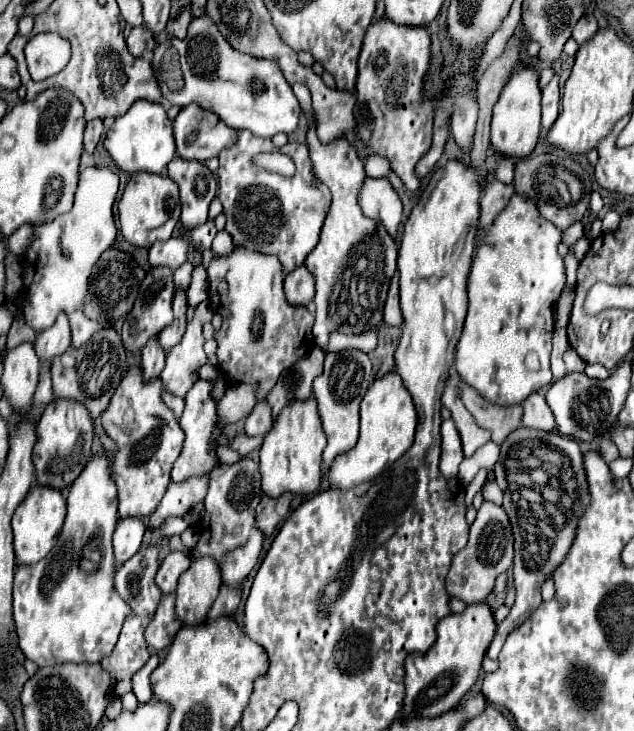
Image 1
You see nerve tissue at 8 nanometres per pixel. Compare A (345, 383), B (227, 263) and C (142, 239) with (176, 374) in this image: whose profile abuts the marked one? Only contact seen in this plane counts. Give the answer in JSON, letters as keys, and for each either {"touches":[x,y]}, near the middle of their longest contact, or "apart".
{"A":"apart","B":{"touches":[210,307]},"C":"apart"}

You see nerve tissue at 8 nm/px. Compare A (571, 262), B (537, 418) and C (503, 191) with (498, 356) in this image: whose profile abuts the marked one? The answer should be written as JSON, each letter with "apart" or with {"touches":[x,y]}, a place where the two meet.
{"A":{"touches":[564,273]},"B":{"touches":[531,394]},"C":{"touches":[500,211]}}

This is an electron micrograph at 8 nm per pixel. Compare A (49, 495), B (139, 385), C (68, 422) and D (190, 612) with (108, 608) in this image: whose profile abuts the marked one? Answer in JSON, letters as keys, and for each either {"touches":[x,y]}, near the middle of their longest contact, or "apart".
{"A":{"touches":[56,537]},"B":{"touches":[115,485]},"C":{"touches":[79,474]},"D":"apart"}

